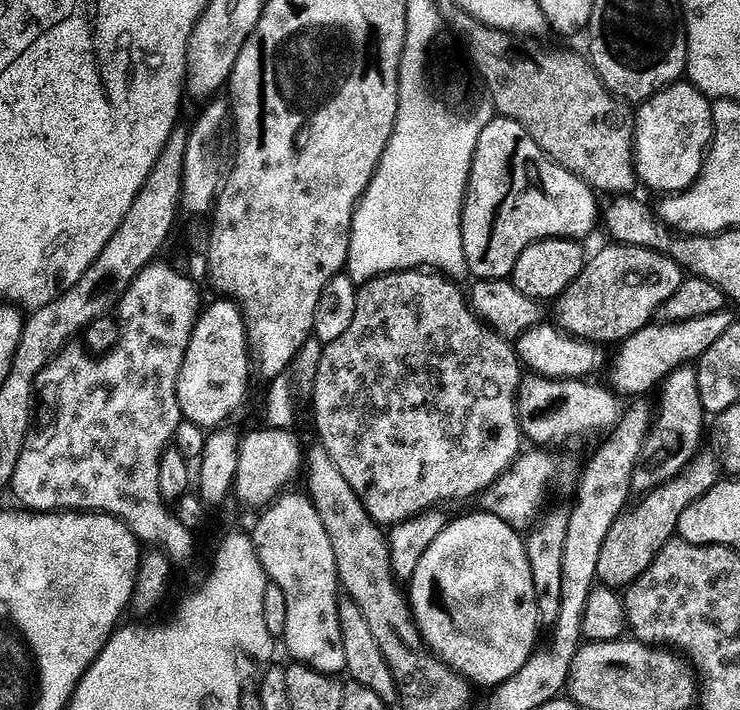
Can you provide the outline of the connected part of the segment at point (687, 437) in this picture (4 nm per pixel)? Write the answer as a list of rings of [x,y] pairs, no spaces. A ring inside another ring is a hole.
[[[685,366],[671,372],[659,389],[658,395],[660,395],[660,417],[657,418],[656,425],[652,424],[647,433],[647,439],[643,443],[643,455],[648,458],[656,456],[663,448],[676,443],[676,453],[673,454],[672,460],[666,461],[660,468],[664,478],[668,478],[673,473],[682,473],[701,451],[700,435],[704,432],[706,413],[702,406],[702,394],[698,394],[695,367]]]

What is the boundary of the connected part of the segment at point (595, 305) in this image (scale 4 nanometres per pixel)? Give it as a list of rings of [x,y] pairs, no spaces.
[[[615,242],[609,245],[609,248],[602,249],[593,260],[591,257],[585,263],[582,274],[578,274],[576,281],[560,295],[559,300],[554,304],[556,308],[554,320],[560,331],[576,337],[577,340],[586,340],[597,346],[623,342],[626,338],[638,334],[638,330],[642,330],[647,324],[653,323],[655,316],[652,315],[655,312],[657,315],[661,311],[663,304],[675,294],[678,286],[686,279],[680,265],[662,252],[653,252],[650,248],[635,248],[629,244]]]

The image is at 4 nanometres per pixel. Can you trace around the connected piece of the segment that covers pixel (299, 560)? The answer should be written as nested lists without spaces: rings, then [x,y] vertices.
[[[281,495],[261,515],[265,516],[257,522],[256,532],[251,533],[252,542],[260,553],[260,561],[269,581],[282,586],[286,594],[286,630],[282,643],[288,647],[291,659],[327,676],[339,677],[346,669],[346,653],[342,647],[342,626],[338,626],[338,591],[342,585],[336,572],[334,546],[330,546],[330,534],[326,534],[326,526],[322,526],[322,518],[311,499],[307,495],[288,495]]]

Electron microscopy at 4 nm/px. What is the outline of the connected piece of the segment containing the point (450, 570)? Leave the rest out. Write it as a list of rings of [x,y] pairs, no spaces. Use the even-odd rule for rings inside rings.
[[[476,510],[473,516],[460,516],[456,521],[445,523],[442,534],[438,534],[438,538],[434,538],[434,542],[430,542],[430,550],[426,550],[422,554],[422,558],[418,562],[418,570],[414,570],[414,574],[410,578],[412,584],[412,592],[410,591],[410,607],[416,624],[420,628],[420,635],[430,645],[431,651],[435,652],[445,663],[451,665],[459,671],[465,680],[473,685],[492,684],[491,686],[499,686],[505,684],[510,678],[514,678],[514,674],[518,674],[518,670],[522,670],[522,666],[526,666],[526,662],[532,659],[536,644],[536,634],[541,631],[539,602],[535,594],[534,578],[531,576],[531,564],[528,561],[528,549],[525,541],[520,540],[521,533],[517,529],[512,528],[506,522],[502,522],[502,518],[491,516],[489,512]]]

